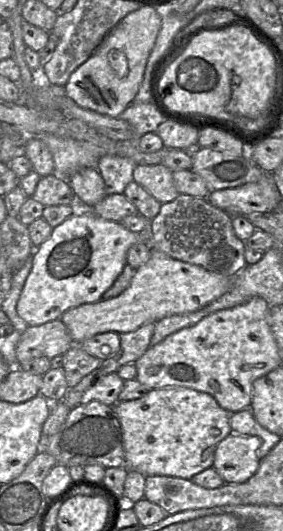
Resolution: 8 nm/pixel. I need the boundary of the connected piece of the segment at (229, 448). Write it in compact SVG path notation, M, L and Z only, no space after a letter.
M231 433L218 443L213 468L225 483L244 483L259 468L258 447L257 438Z

